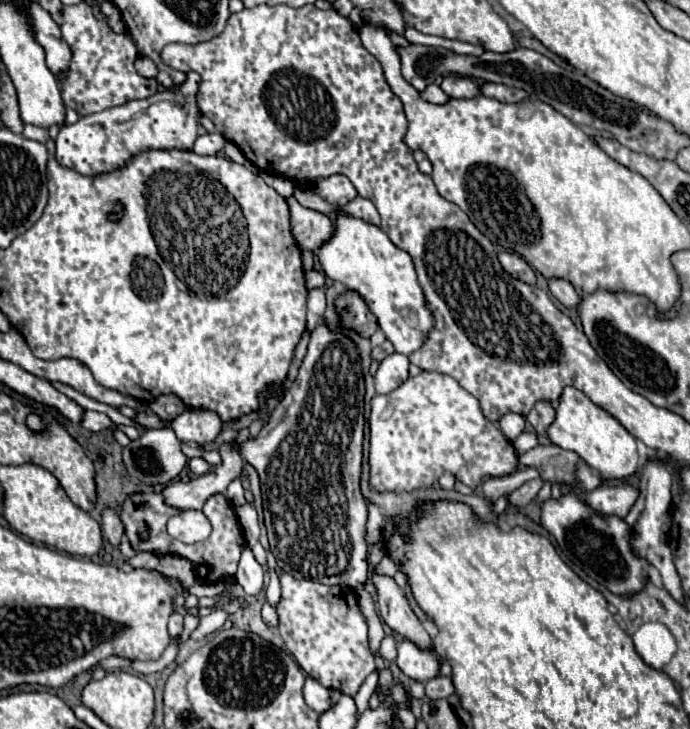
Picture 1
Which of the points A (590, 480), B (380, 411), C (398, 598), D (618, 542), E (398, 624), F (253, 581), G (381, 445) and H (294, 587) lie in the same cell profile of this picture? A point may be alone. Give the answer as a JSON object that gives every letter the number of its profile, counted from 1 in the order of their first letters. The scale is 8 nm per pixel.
{"A":1,"B":2,"C":3,"D":4,"E":3,"F":5,"G":2,"H":6}

